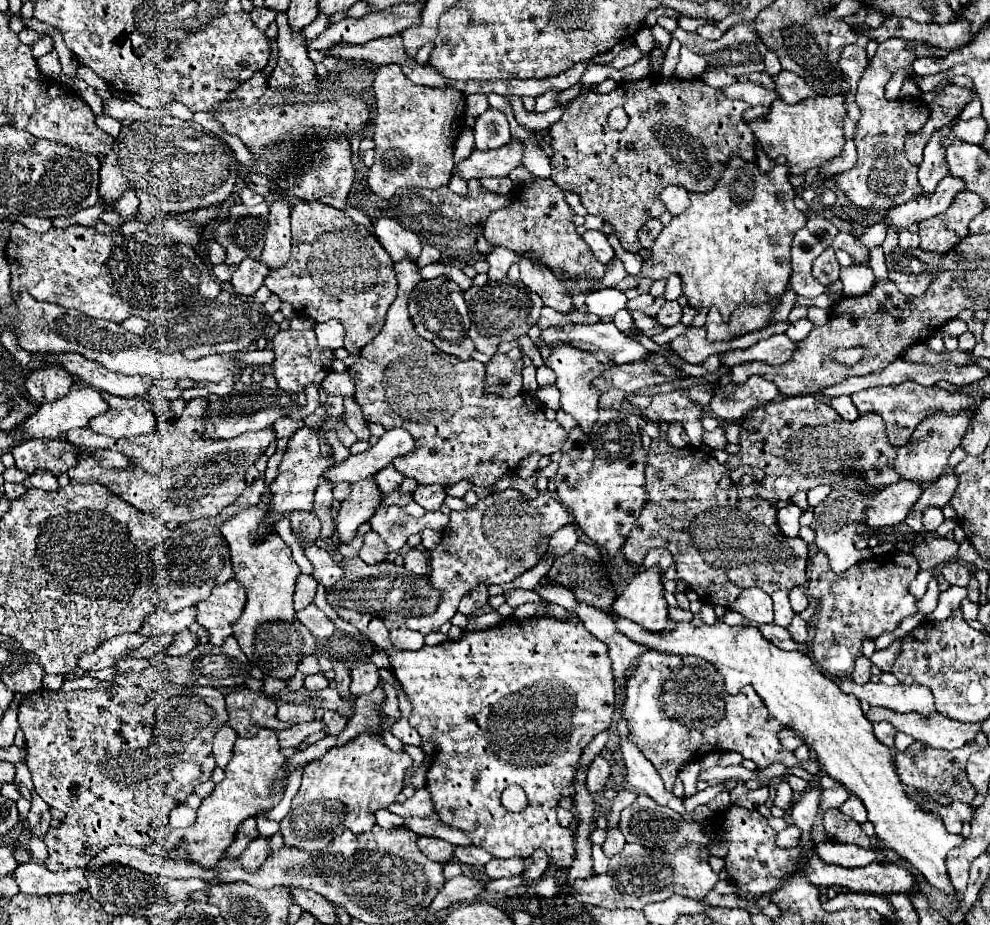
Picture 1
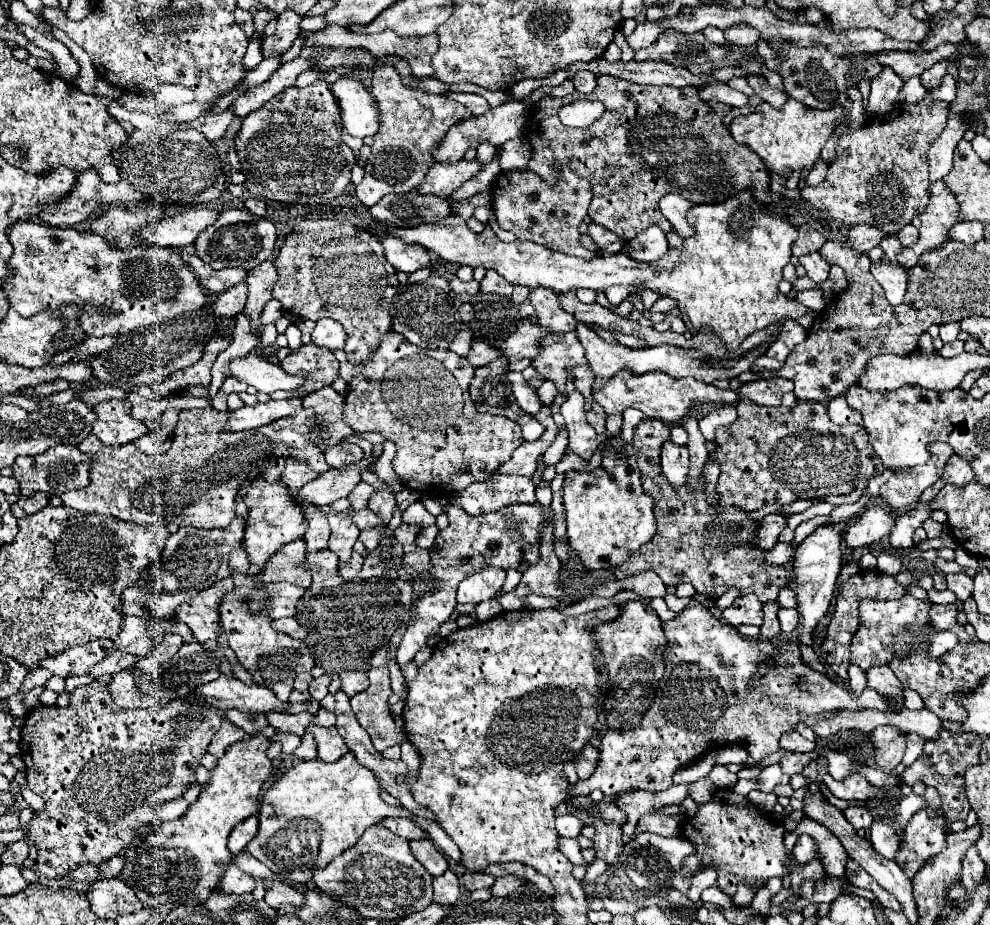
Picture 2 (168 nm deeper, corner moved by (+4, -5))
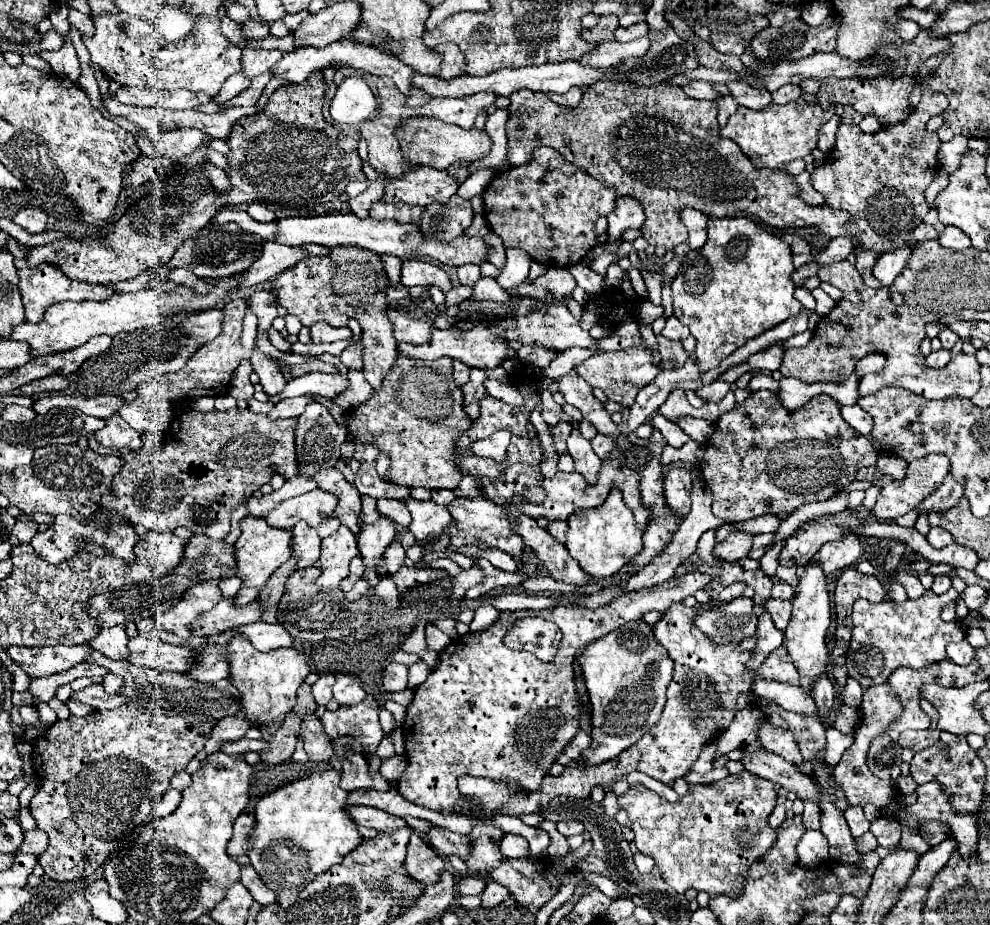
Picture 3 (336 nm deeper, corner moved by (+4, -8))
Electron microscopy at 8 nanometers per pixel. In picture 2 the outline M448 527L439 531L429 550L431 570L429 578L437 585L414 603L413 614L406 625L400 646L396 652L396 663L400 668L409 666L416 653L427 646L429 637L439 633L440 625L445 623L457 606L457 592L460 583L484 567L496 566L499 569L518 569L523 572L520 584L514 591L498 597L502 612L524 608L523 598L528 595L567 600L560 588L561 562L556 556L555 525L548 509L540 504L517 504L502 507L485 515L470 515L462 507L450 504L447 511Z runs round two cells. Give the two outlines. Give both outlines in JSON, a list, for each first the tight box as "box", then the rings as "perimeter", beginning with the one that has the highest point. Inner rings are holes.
[{"box":[396,504,552,668],"perimeter":[[[450,504],[447,511],[448,527],[439,531],[429,550],[431,570],[429,578],[437,585],[414,603],[413,614],[406,625],[400,646],[396,652],[396,663],[400,668],[409,666],[416,653],[427,646],[429,637],[439,633],[440,625],[445,623],[457,606],[457,592],[460,583],[484,567],[496,566],[499,569],[518,569],[526,571],[540,558],[539,540],[542,527],[552,521],[550,511],[540,504],[517,504],[502,507],[485,515],[470,515],[462,507]]]},{"box":[498,521,569,612],"perimeter":[[[549,521],[547,526],[542,527],[539,540],[541,559],[523,571],[520,584],[516,586],[514,591],[498,597],[502,612],[524,608],[523,598],[531,594],[559,598],[560,600],[569,599],[569,596],[560,588],[561,562],[554,550],[556,542],[554,535],[554,522]]]}]

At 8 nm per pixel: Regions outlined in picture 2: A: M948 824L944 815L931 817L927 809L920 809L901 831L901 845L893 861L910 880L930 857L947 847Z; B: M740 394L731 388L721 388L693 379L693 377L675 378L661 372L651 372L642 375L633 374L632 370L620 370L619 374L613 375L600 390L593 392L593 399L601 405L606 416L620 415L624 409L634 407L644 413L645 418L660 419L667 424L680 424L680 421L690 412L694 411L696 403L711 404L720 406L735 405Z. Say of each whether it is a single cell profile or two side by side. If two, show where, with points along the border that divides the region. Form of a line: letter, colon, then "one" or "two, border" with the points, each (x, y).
A: one
B: one

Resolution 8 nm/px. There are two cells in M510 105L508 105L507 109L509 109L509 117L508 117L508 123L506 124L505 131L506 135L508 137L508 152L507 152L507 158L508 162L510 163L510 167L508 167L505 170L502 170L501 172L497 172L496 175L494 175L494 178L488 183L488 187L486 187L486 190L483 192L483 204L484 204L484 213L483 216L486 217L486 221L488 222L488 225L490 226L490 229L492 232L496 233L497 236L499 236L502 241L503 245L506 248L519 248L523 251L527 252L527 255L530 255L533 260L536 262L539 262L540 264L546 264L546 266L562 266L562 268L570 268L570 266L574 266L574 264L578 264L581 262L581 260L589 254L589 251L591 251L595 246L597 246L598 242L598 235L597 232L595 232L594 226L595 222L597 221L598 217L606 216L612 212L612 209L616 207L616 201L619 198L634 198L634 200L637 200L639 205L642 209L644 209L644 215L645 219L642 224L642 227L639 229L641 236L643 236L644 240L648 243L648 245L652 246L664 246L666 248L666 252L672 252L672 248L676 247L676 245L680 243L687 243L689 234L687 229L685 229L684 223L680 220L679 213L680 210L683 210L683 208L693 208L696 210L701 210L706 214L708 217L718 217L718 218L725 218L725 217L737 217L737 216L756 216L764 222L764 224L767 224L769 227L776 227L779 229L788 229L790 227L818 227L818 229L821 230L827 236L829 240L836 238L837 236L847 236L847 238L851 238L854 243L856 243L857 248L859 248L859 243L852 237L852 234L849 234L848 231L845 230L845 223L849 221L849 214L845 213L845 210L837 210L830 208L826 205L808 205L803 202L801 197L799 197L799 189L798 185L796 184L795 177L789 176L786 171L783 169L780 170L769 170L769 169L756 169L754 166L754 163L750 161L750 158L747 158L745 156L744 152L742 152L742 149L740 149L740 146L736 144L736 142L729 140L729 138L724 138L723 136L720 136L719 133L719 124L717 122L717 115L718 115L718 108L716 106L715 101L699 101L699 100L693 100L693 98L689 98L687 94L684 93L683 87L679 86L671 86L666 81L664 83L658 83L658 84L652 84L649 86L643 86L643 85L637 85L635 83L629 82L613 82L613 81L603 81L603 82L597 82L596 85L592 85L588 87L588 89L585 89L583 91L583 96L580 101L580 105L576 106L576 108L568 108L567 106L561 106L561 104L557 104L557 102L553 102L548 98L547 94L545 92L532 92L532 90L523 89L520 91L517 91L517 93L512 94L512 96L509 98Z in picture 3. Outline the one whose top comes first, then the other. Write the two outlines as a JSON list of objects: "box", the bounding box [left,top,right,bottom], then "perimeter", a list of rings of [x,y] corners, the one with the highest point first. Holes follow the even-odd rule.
[{"box":[505,81,859,252],"perimeter":[[[603,81],[597,82],[596,85],[592,85],[583,91],[583,96],[580,101],[580,105],[576,108],[568,108],[567,106],[561,106],[557,102],[553,102],[548,98],[545,92],[532,92],[532,90],[523,89],[512,94],[509,98],[510,105],[508,123],[506,124],[505,131],[508,137],[508,152],[507,158],[510,163],[510,167],[518,167],[523,164],[527,164],[531,160],[534,150],[540,147],[550,147],[554,150],[558,150],[567,162],[571,162],[573,166],[577,166],[580,170],[584,170],[598,182],[603,182],[605,185],[614,189],[616,198],[634,198],[637,200],[642,209],[644,209],[645,219],[642,227],[639,229],[641,236],[652,246],[664,246],[666,252],[672,252],[672,248],[680,243],[687,243],[689,234],[685,229],[684,223],[680,220],[679,213],[683,208],[693,208],[701,210],[708,217],[737,217],[737,216],[756,216],[767,224],[769,227],[776,227],[779,229],[788,229],[790,227],[818,227],[827,236],[829,240],[836,238],[837,236],[847,236],[856,243],[859,248],[859,243],[845,230],[845,223],[849,221],[849,214],[845,213],[845,210],[837,210],[830,208],[826,205],[808,205],[803,202],[799,197],[799,189],[796,184],[795,177],[789,176],[783,169],[769,170],[769,169],[756,169],[754,163],[750,161],[750,158],[745,156],[740,146],[736,142],[720,136],[719,124],[717,122],[718,108],[715,101],[699,101],[689,98],[684,93],[683,87],[671,86],[666,81],[664,83],[652,84],[649,86],[637,85],[629,82],[613,82]]]},{"box":[483,147,616,268],"perimeter":[[[540,147],[534,150],[531,160],[518,167],[508,167],[497,172],[483,192],[486,221],[506,248],[519,248],[533,260],[546,266],[570,268],[578,264],[597,246],[598,235],[594,226],[598,217],[606,216],[616,207],[616,194],[612,187],[594,180],[592,176],[567,162],[558,150]]]}]

